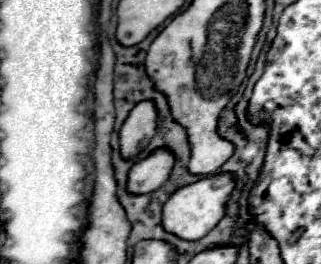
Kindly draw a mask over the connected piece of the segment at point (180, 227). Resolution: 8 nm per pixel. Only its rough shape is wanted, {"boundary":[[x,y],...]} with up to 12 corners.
{"boundary":[[232,174],[176,190],[164,230],[200,240],[224,216]]}

